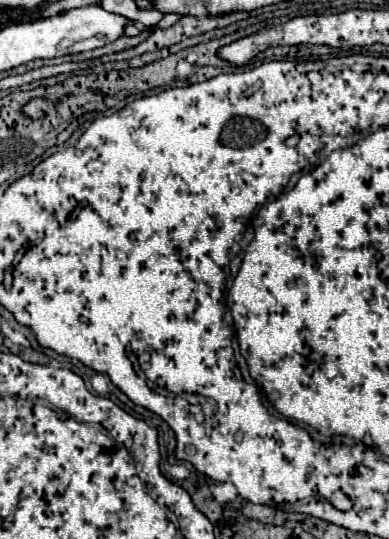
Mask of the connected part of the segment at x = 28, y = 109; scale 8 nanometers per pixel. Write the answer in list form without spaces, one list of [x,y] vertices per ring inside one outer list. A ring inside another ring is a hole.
[[[32,99],[26,107],[24,107],[24,113],[26,115],[30,115],[32,119],[40,119],[40,117],[44,117],[44,109],[48,109],[52,103],[48,103],[48,101],[44,101],[44,99]]]

